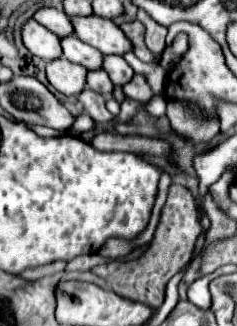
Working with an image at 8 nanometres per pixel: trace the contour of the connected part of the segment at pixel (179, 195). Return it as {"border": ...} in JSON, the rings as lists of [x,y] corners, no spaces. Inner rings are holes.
{"border":[[[172,184],[168,200],[162,210],[158,230],[152,238],[152,248],[148,248],[146,256],[142,256],[142,260],[136,260],[130,264],[96,266],[92,272],[98,274],[100,278],[104,278],[110,284],[110,288],[116,294],[120,294],[122,298],[128,298],[134,302],[144,302],[156,310],[164,302],[166,282],[178,272],[178,268],[182,268],[190,260],[190,254],[194,250],[194,242],[196,242],[198,234],[200,234],[200,224],[198,224],[194,196],[190,194],[188,188],[184,188],[180,184]]]}

